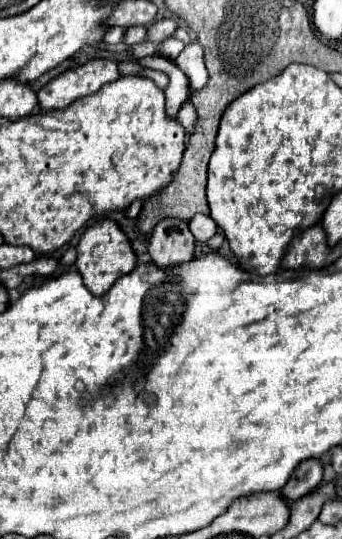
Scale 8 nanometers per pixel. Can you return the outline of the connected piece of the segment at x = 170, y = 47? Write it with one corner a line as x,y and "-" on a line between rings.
169,38
169,40
165,40
165,42
161,44
161,48
159,48
157,52
159,52
161,56
167,56
167,58
175,60
177,54
179,54
183,48
185,48
185,44
183,44
181,40
177,40
177,38

